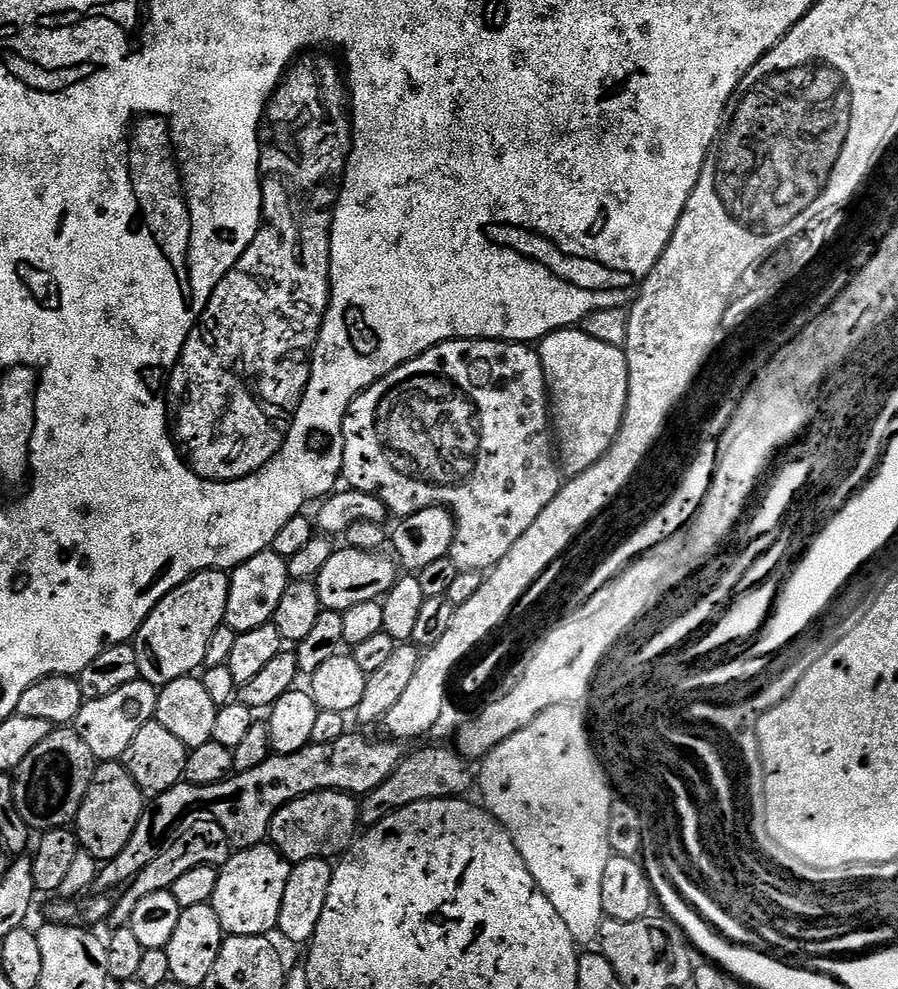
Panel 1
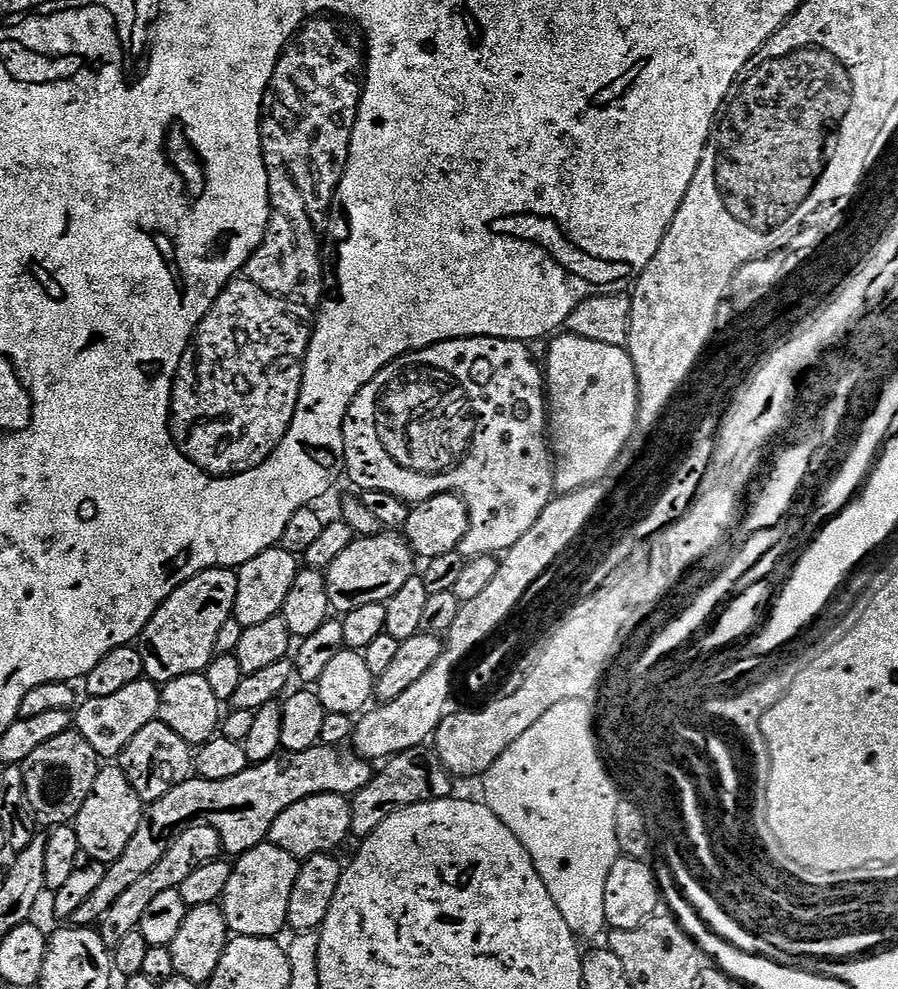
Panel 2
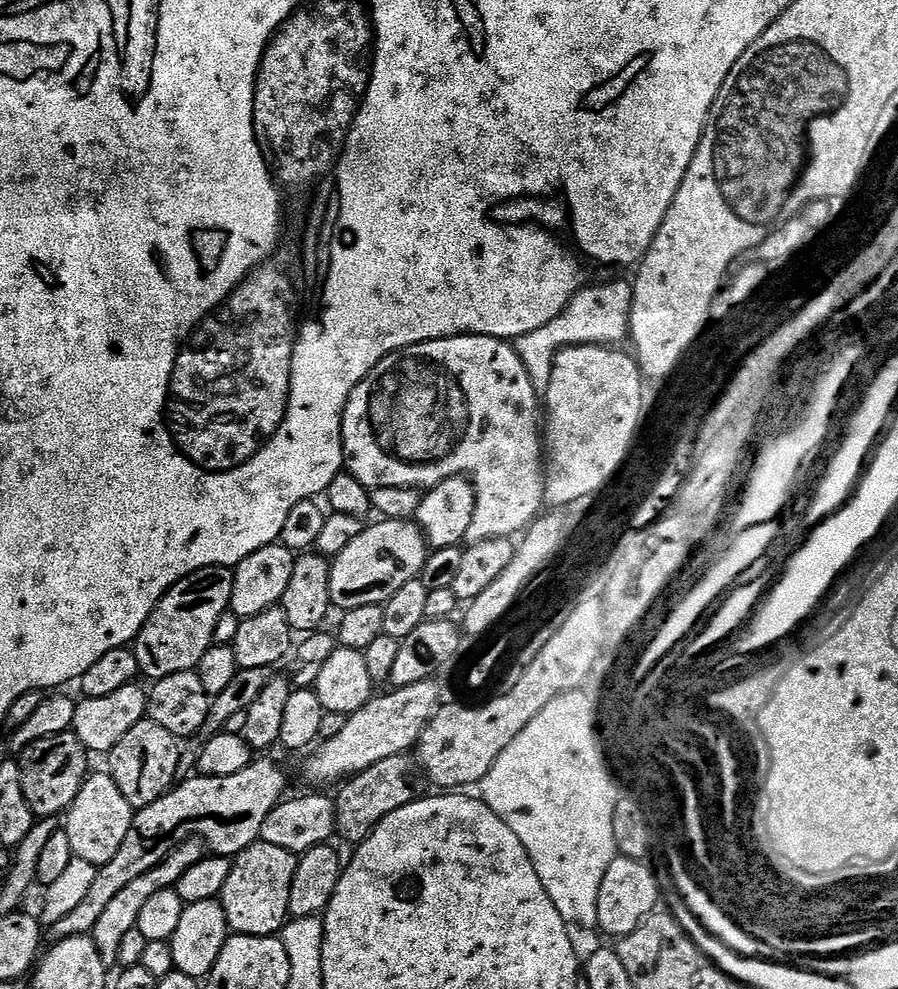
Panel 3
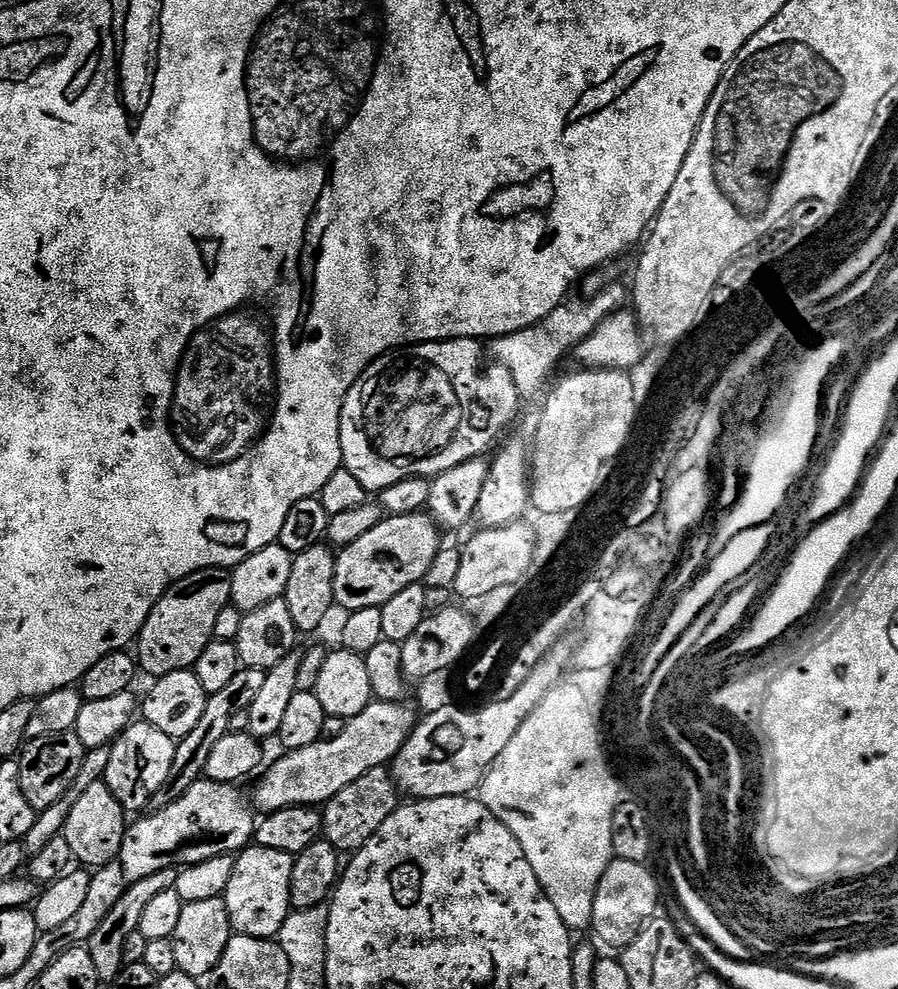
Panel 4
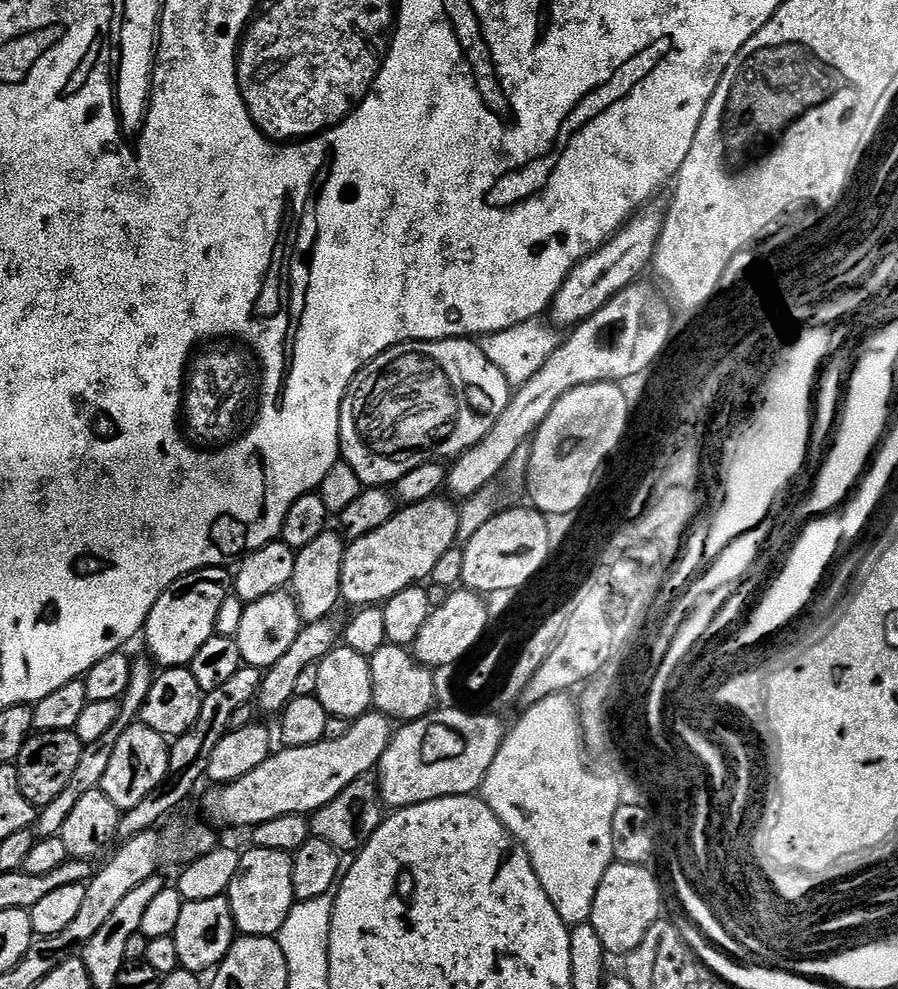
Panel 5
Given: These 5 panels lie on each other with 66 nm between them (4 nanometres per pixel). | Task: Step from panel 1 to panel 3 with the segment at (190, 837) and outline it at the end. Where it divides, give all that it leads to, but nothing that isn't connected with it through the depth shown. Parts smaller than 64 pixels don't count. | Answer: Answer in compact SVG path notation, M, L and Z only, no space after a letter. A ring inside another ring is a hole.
M203 843L181 844L163 862L154 866L154 870L146 870L146 874L142 874L142 878L134 878L134 882L130 882L130 886L124 887L111 900L110 906L106 906L105 912L102 913L102 918L98 918L98 926L94 926L94 930L90 933L94 946L104 959L105 965L116 964L118 946L122 946L122 937L130 934L130 930L136 928L138 914L142 914L142 906L146 906L146 901L154 894L158 894L158 890L175 888L176 883L182 878L182 874L186 874L186 870L190 870L190 866L194 866L199 860L204 859L205 855L206 848Z

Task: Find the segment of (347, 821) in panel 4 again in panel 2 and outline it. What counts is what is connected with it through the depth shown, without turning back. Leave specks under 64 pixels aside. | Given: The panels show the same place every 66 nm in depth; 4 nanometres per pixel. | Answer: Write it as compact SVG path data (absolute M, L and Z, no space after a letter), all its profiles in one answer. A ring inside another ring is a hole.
M427 747L406 749L402 753L389 757L384 766L381 772L379 769L373 774L370 782L366 782L366 786L362 786L350 798L350 832L353 837L363 838L374 834L374 830L378 830L378 826L383 820L390 818L390 814L408 808L411 804L446 800L453 795L452 773L444 768L435 751Z

